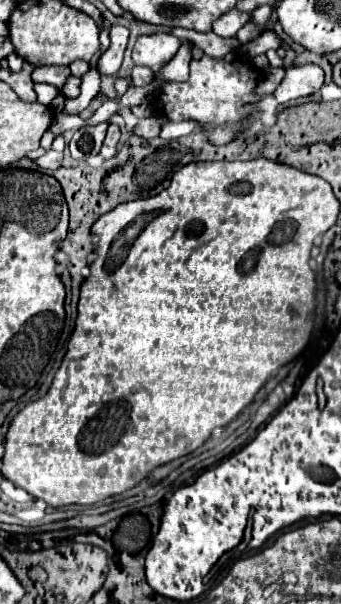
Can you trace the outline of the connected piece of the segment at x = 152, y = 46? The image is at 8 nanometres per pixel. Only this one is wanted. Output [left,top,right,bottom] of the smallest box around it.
[132,33,180,71]

